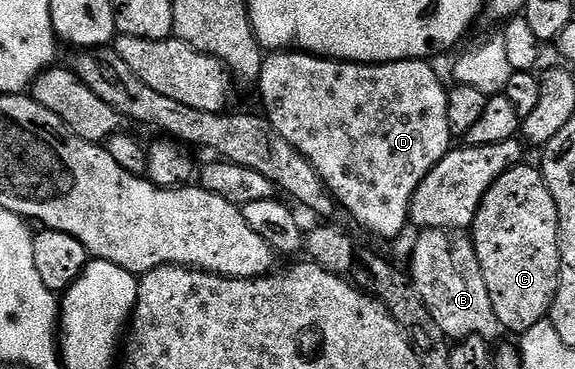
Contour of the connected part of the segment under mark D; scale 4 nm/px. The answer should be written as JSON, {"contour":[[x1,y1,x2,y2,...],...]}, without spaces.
{"contour":[[275,50,270,53,263,61,263,69,259,75,259,83,257,85,257,91,259,91,259,96,263,99,262,111,267,117,267,121,273,126,273,130,277,130,277,134,281,134,281,138,285,138,285,142,289,142,289,146,293,146,298,150,305,159,313,166,313,170,317,170,317,174,325,182,325,186,331,192,331,197,333,197,340,209,343,208,364,228,367,232,372,232,375,236,380,236,383,240,391,240,394,236,399,236,403,232,403,227,408,227,409,217,411,214,411,199,413,194,417,190,417,186,421,186,421,182,425,182,425,178,429,174,429,170,433,170,433,166,437,166,437,162,441,162,441,158,445,158,448,152,452,151,453,148,453,137,451,131,449,130,449,114,447,113,447,93,448,89,443,88,443,84,439,81,439,76,437,73,431,69,432,65,425,60,398,60,392,64,348,64,346,60,328,60,324,57,314,55,309,52,296,52,294,50]]}

